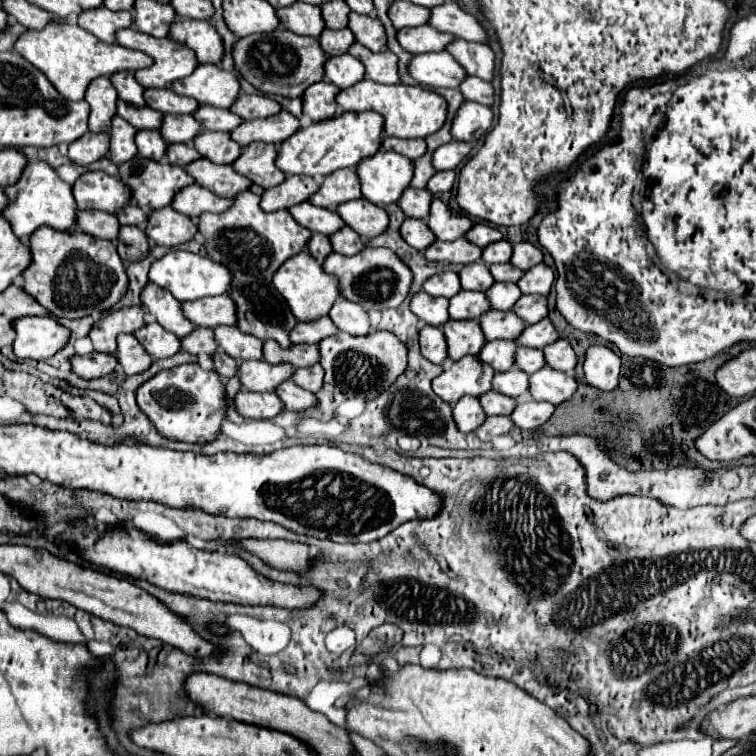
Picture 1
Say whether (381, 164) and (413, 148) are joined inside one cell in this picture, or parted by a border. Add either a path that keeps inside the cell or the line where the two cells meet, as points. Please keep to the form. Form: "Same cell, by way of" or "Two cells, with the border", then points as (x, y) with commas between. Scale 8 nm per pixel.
Two cells, with the border (380, 149), (386, 151), (394, 150), (395, 152), (402, 154), (403, 156), (405, 156), (405, 158), (408, 158), (410, 161), (412, 161)

